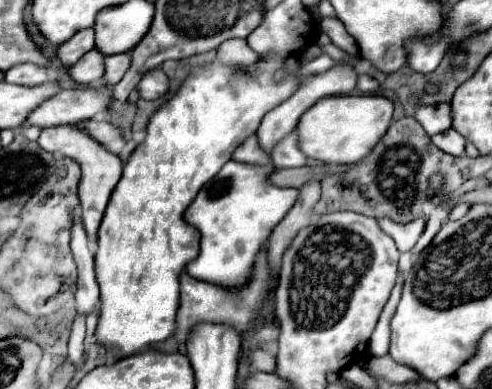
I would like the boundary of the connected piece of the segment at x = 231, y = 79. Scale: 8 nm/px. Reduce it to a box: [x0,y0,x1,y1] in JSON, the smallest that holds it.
[96,53,350,357]

